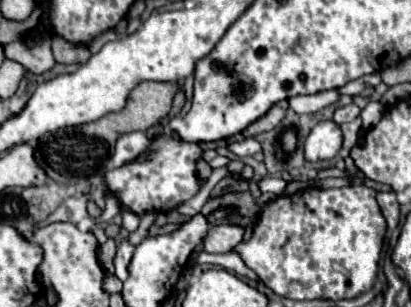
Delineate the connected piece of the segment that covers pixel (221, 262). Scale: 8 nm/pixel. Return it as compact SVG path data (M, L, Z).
M236 250L232 252L226 252L226 254L206 254L206 252L200 252L196 258L194 258L194 264L200 264L200 262L210 262L210 264L216 264L216 266L222 266L226 270L234 270L236 274L240 276L248 276L252 280L258 280L256 274L244 264L244 260L240 258L240 254Z

